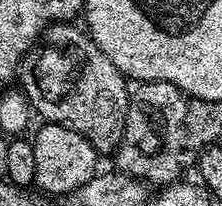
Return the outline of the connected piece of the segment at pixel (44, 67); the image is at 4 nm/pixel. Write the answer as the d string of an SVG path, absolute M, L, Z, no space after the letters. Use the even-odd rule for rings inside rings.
M71 21L52 23L43 32L43 44L38 48L40 51L35 63L31 57L27 57L21 64L21 90L31 104L32 112L38 118L40 115L40 120L65 125L65 129L73 129L73 133L84 135L96 151L111 153L123 136L129 83L117 65L113 65L113 61L101 53L86 30L75 25Z

